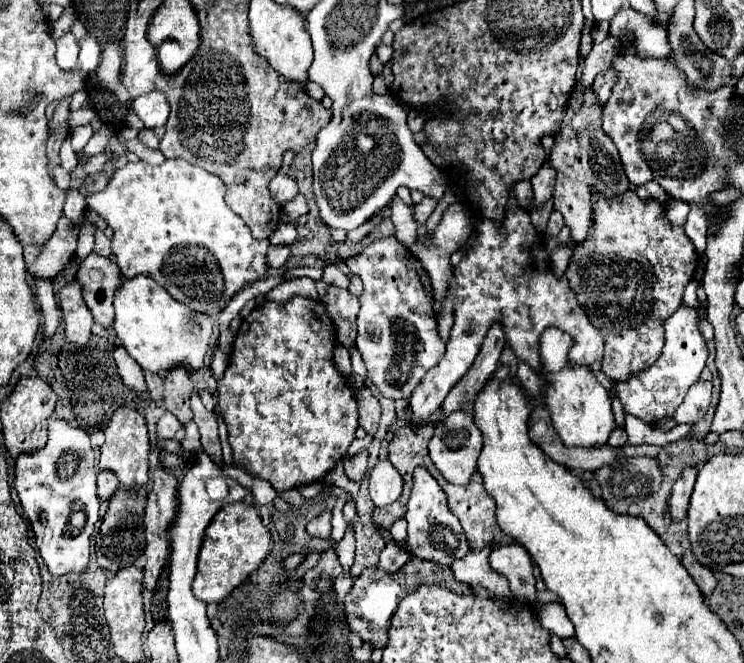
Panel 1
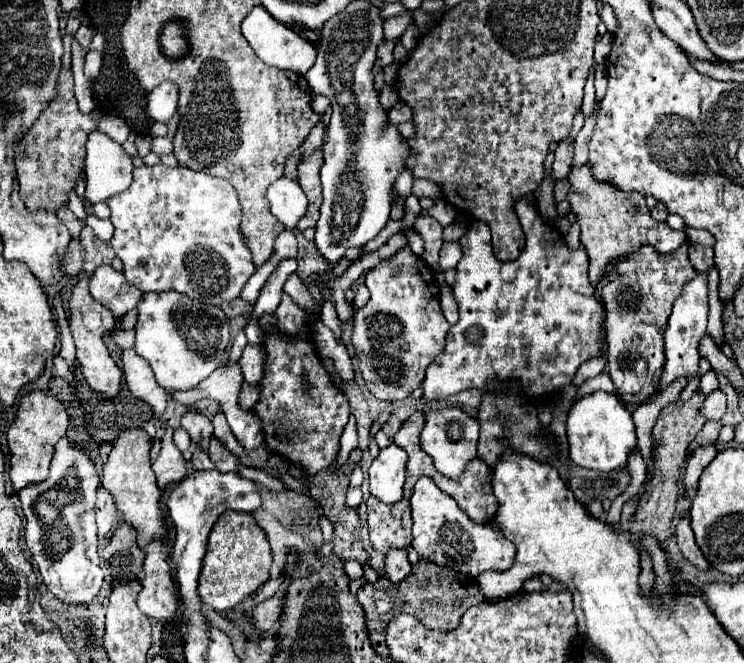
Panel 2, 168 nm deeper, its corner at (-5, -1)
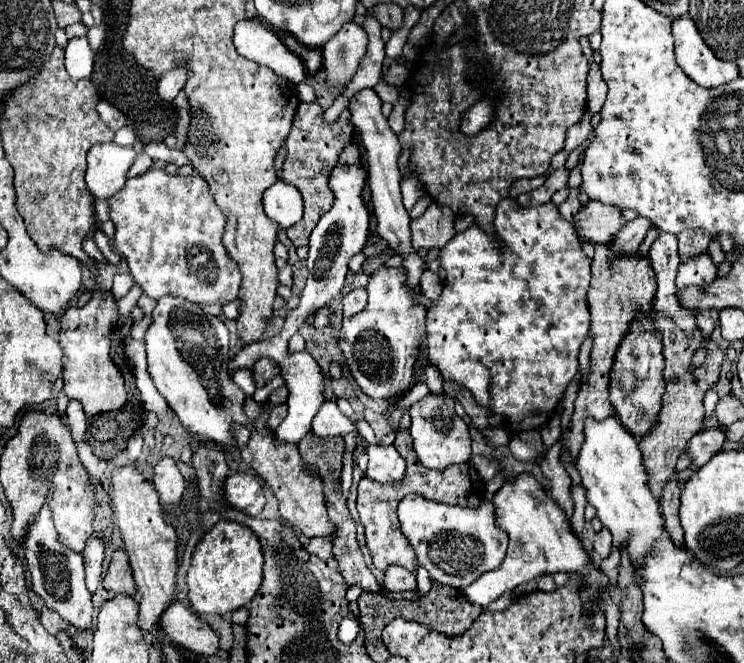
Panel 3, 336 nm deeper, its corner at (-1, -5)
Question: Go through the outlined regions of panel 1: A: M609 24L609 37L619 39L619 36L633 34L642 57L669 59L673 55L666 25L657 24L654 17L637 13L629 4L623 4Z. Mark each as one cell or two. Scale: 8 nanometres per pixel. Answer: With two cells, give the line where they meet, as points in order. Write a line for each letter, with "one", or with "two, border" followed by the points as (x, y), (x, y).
A: one

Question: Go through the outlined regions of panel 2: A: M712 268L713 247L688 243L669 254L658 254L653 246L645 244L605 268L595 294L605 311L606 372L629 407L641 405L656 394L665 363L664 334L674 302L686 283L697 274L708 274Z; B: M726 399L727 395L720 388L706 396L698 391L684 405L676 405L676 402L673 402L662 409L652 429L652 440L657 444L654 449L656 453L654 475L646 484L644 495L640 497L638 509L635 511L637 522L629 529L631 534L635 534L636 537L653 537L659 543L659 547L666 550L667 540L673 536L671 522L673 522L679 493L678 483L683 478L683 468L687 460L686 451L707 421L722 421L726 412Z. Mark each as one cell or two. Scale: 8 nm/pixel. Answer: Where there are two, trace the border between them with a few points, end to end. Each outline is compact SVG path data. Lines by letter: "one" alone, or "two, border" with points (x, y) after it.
A: two, border (689, 244), (689, 263), (697, 273)
B: two, border (705, 396), (702, 399), (699, 413), (707, 420)

